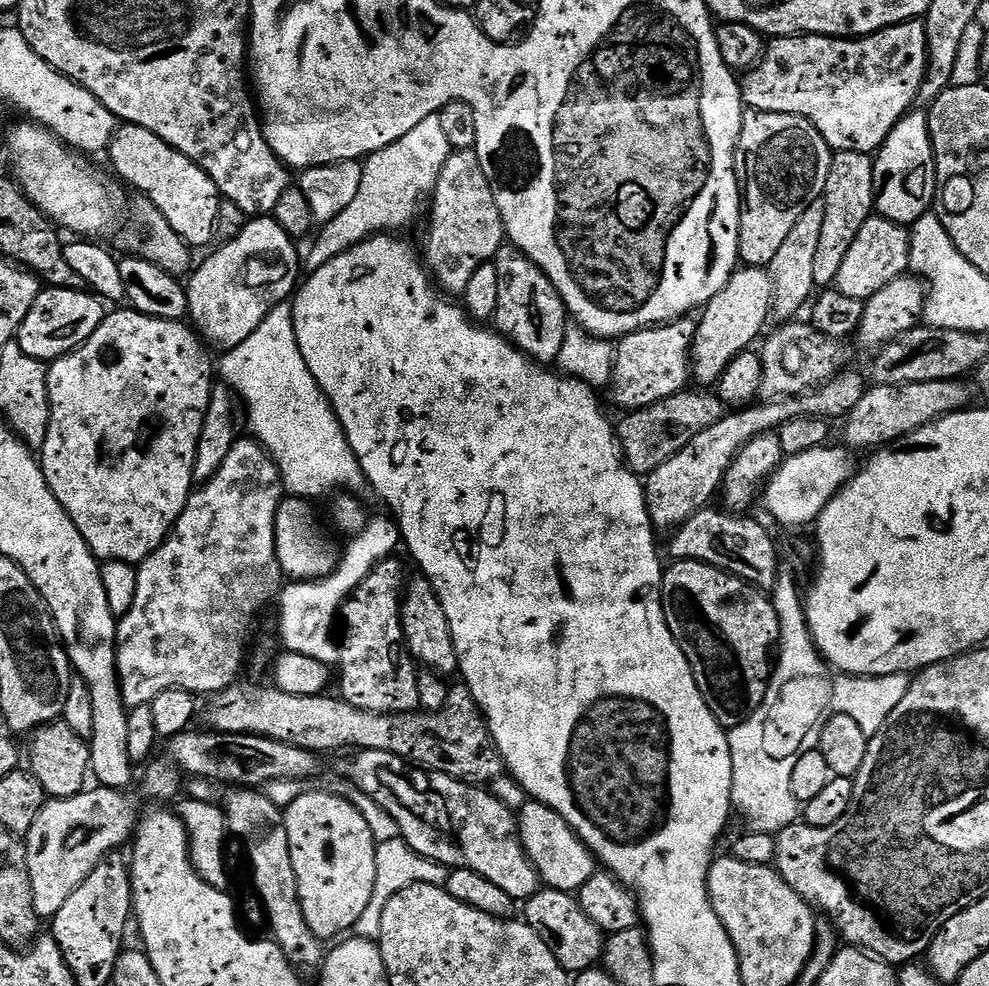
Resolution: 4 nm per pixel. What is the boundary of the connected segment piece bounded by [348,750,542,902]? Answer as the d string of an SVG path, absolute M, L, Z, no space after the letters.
M360 750L348 764L348 776L352 784L364 796L376 800L383 815L394 821L400 831L399 839L406 841L419 856L443 864L445 868L465 868L474 870L474 874L482 874L494 886L506 890L510 898L518 902L529 900L540 891L542 881L536 875L528 855L520 841L520 826L518 816L513 809L502 806L491 791L480 786L464 784L461 780L450 778L441 772L427 768L418 768L406 760L399 760L394 754L382 750Z

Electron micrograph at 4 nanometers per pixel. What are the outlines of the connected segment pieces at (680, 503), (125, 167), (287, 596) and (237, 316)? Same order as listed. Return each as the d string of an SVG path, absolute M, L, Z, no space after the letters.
M844 372L821 384L819 388L806 392L802 396L772 398L768 404L753 403L739 410L726 414L723 419L710 426L710 430L702 430L698 438L694 438L674 458L662 462L658 470L649 472L643 481L644 497L648 507L648 517L652 519L653 529L661 533L671 533L681 528L696 512L703 512L713 503L712 495L721 491L726 470L740 450L747 446L756 436L766 432L779 430L783 424L799 416L819 416L829 422L839 421L847 417L849 412L858 406L866 391L866 383L856 372Z
M121 123L113 133L106 152L112 155L117 174L159 210L189 249L197 250L213 243L214 218L218 218L222 197L218 186L214 186L211 178L193 160L137 124Z
M373 515L369 519L368 525L362 531L355 533L348 544L348 549L343 549L340 560L336 568L326 578L321 580L297 580L283 585L278 597L280 604L280 640L284 643L283 647L294 654L306 654L306 658L318 658L323 664L335 665L340 659L340 645L337 637L332 637L332 627L337 627L338 617L341 615L344 603L352 597L352 592L366 582L370 570L374 570L376 564L381 564L383 560L389 559L396 547L401 547L402 537L400 534L399 523L387 515Z
M271 215L258 216L249 219L238 238L228 244L220 244L213 256L208 256L201 264L199 261L195 265L194 271L186 280L188 316L195 331L213 349L216 347L227 350L246 342L246 338L250 338L250 334L254 334L254 330L262 326L262 318L266 318L266 314L270 314L274 306L285 303L297 291L298 281L302 276L302 256L300 252L296 253L296 244L297 241L286 234L286 230L282 230L282 226L278 226Z

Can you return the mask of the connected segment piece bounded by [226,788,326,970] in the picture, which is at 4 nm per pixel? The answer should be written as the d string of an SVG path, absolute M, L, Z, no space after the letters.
M240 788L232 790L226 803L226 815L228 817L228 830L233 837L236 836L244 843L248 851L248 860L252 863L252 880L256 883L256 892L268 911L268 924L272 927L271 939L286 954L293 968L305 970L304 968L319 969L324 963L326 955L325 945L306 926L306 918L302 918L302 906L298 898L298 878L294 874L294 862L290 858L290 838L286 838L286 822L281 805L270 802L270 798L260 790L251 788Z

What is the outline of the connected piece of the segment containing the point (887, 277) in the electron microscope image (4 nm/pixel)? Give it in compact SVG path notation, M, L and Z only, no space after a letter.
M873 215L858 230L858 238L854 238L850 251L846 253L842 267L838 270L835 291L846 294L846 298L869 300L882 286L894 282L909 271L908 259L910 258L910 232L903 224L895 224L885 216Z

